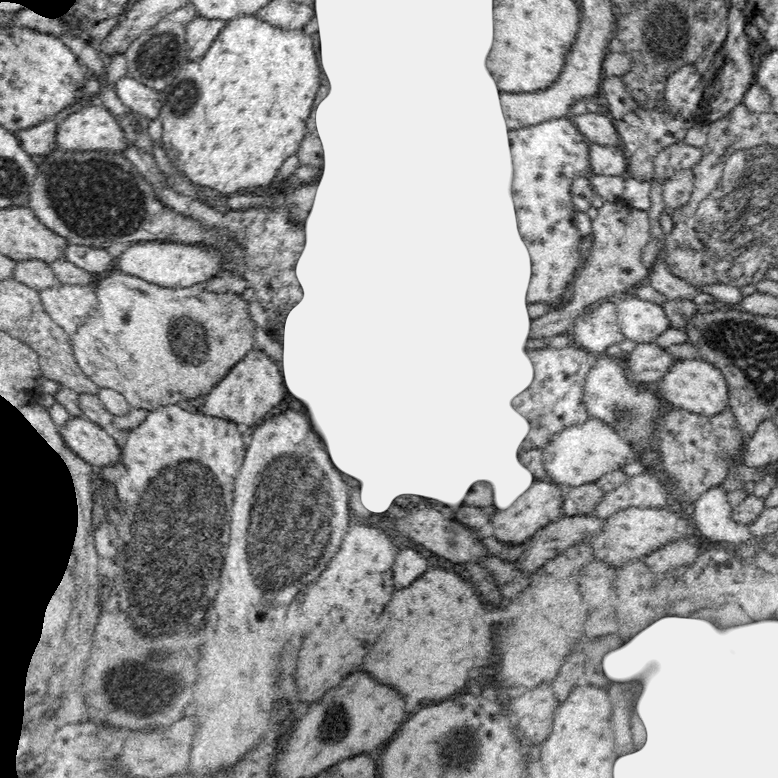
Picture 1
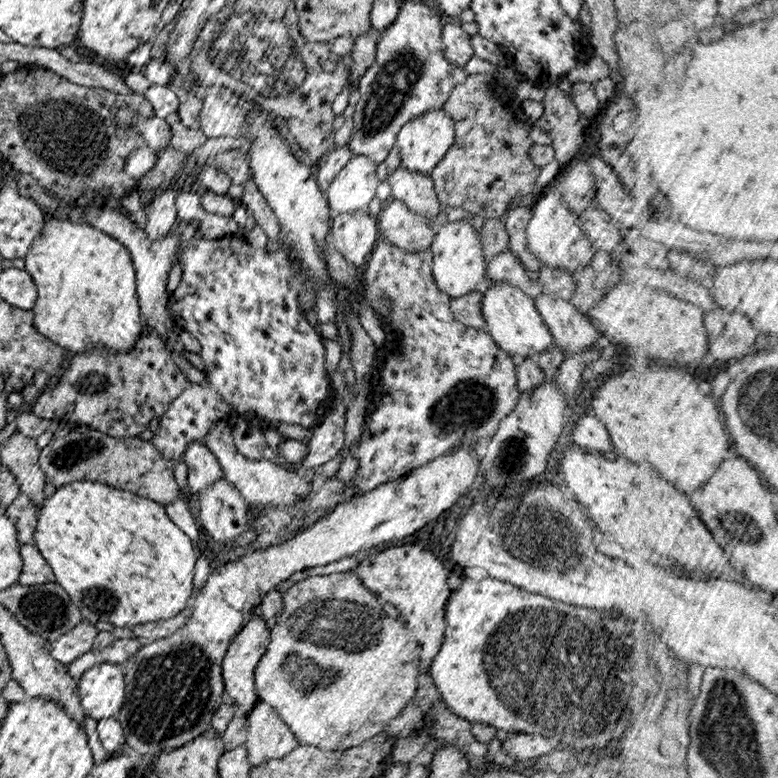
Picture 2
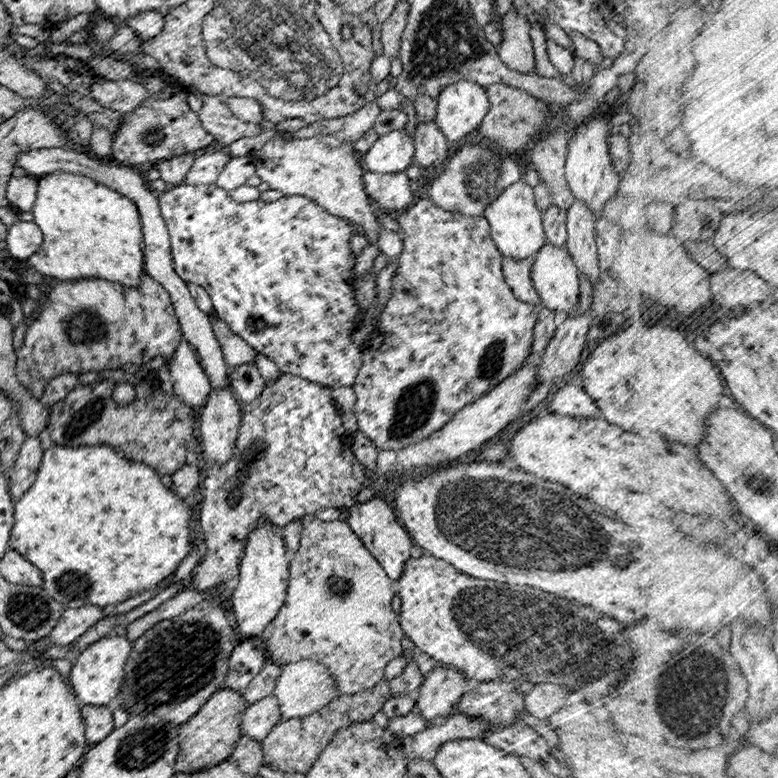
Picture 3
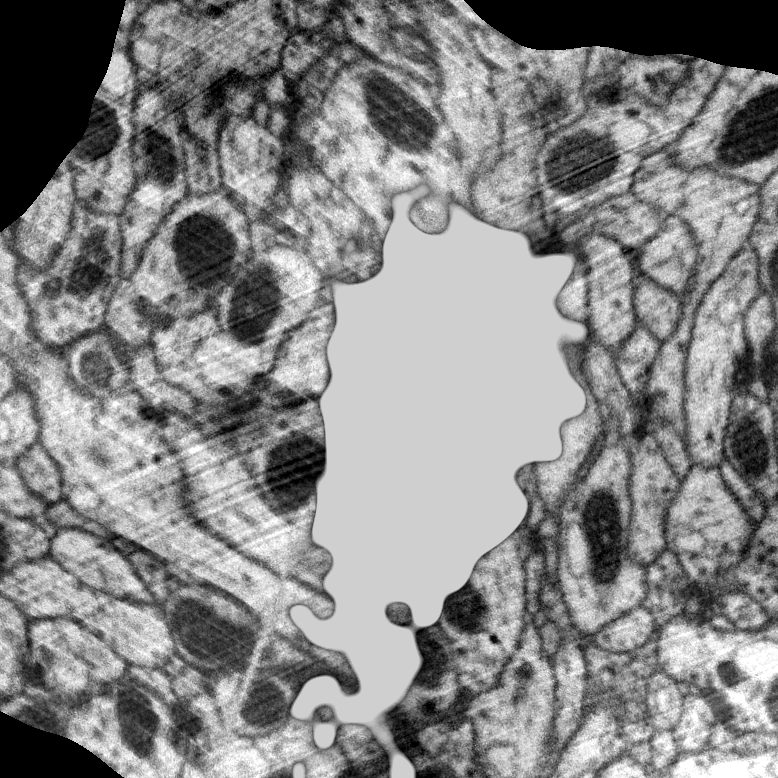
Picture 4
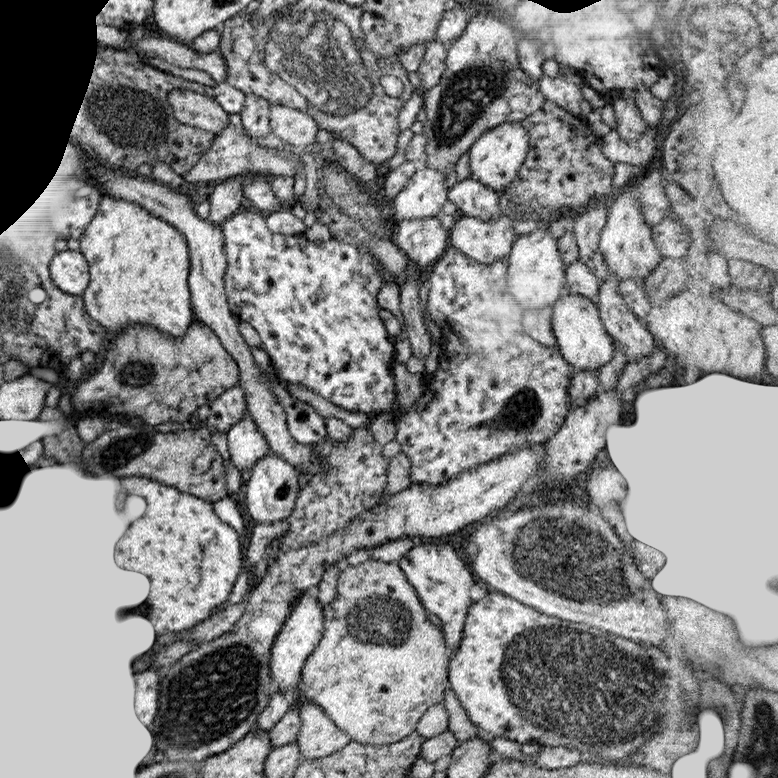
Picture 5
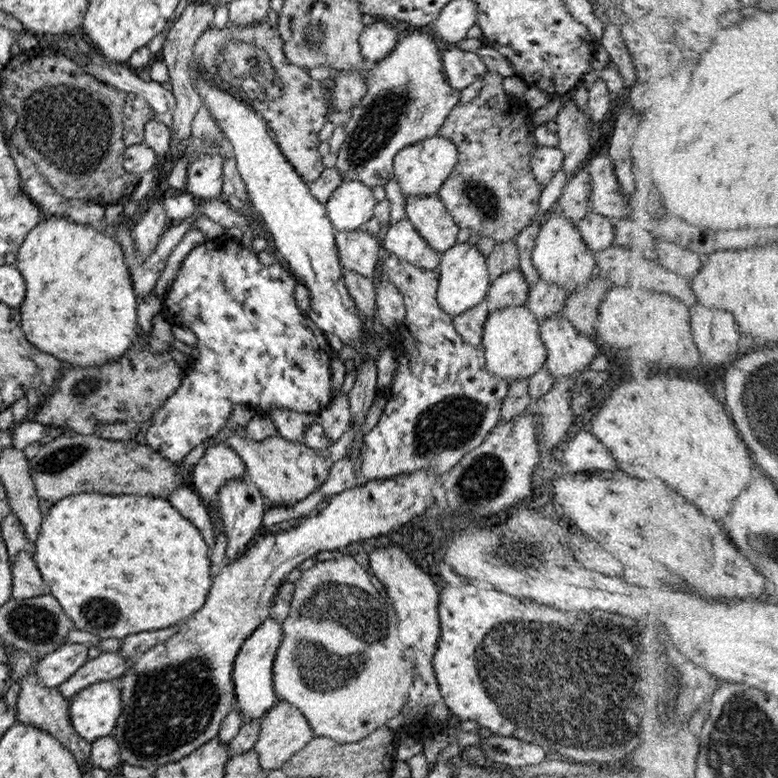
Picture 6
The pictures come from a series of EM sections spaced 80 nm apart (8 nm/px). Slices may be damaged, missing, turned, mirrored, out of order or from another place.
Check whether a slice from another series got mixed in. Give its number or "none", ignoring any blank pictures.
4

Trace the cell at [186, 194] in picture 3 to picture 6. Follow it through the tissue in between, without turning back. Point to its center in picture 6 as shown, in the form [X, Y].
[257, 348]

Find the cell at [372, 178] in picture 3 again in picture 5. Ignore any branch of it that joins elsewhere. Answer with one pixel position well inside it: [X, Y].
[423, 241]

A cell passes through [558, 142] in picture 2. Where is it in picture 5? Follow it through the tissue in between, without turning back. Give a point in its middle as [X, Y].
[630, 126]

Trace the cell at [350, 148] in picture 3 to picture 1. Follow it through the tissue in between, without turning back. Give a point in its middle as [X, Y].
[615, 266]

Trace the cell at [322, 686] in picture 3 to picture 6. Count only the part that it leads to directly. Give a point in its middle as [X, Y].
[285, 730]

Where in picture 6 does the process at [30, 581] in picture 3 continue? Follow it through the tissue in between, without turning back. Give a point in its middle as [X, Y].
[27, 584]

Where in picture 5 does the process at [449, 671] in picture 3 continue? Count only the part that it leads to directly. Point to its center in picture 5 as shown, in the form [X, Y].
[468, 762]

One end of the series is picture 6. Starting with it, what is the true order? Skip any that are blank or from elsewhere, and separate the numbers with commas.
6, 2, 5, 1, 3

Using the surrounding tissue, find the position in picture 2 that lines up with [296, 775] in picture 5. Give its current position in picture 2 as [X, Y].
[256, 775]

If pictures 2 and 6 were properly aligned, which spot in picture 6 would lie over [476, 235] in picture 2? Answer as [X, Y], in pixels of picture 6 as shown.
[491, 247]

